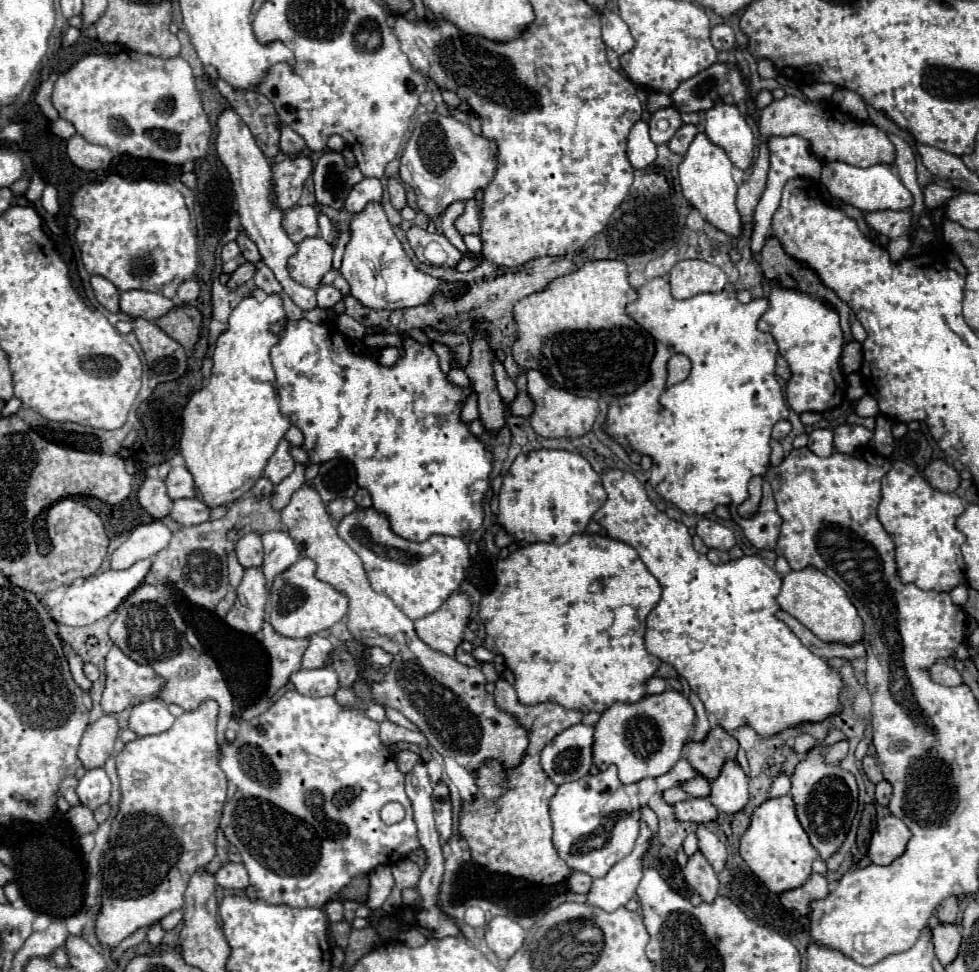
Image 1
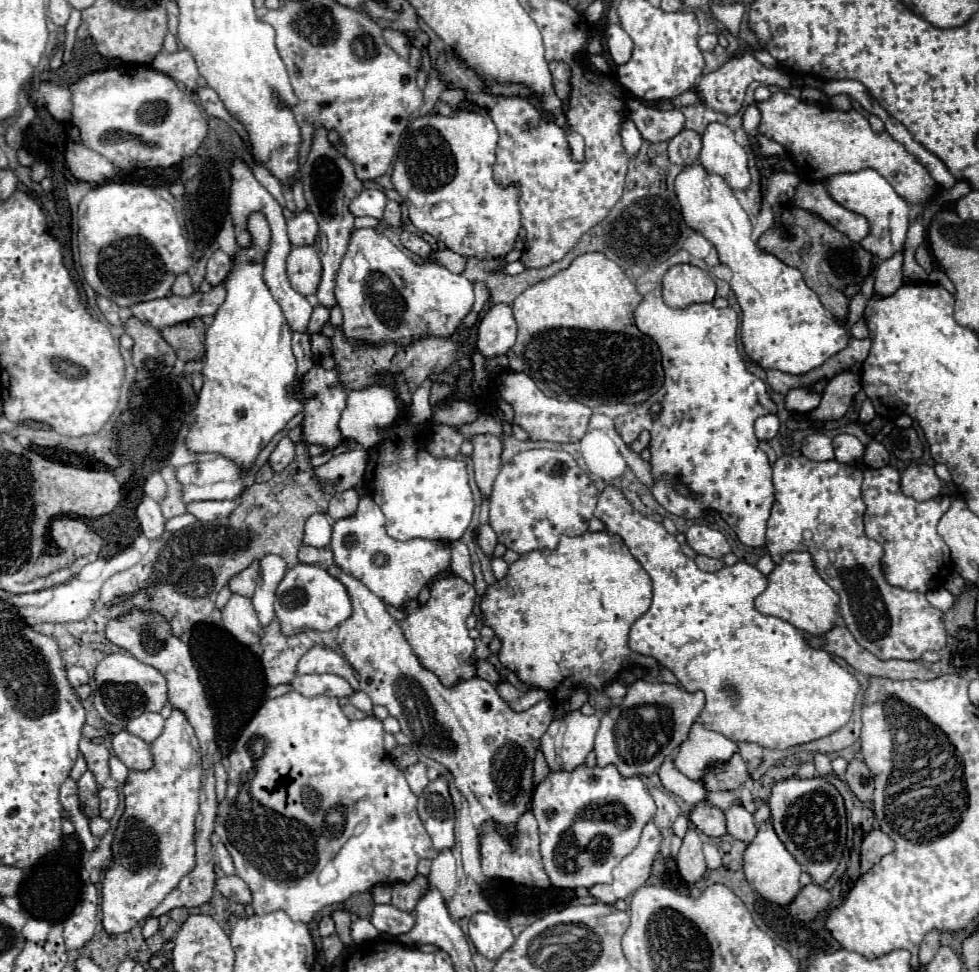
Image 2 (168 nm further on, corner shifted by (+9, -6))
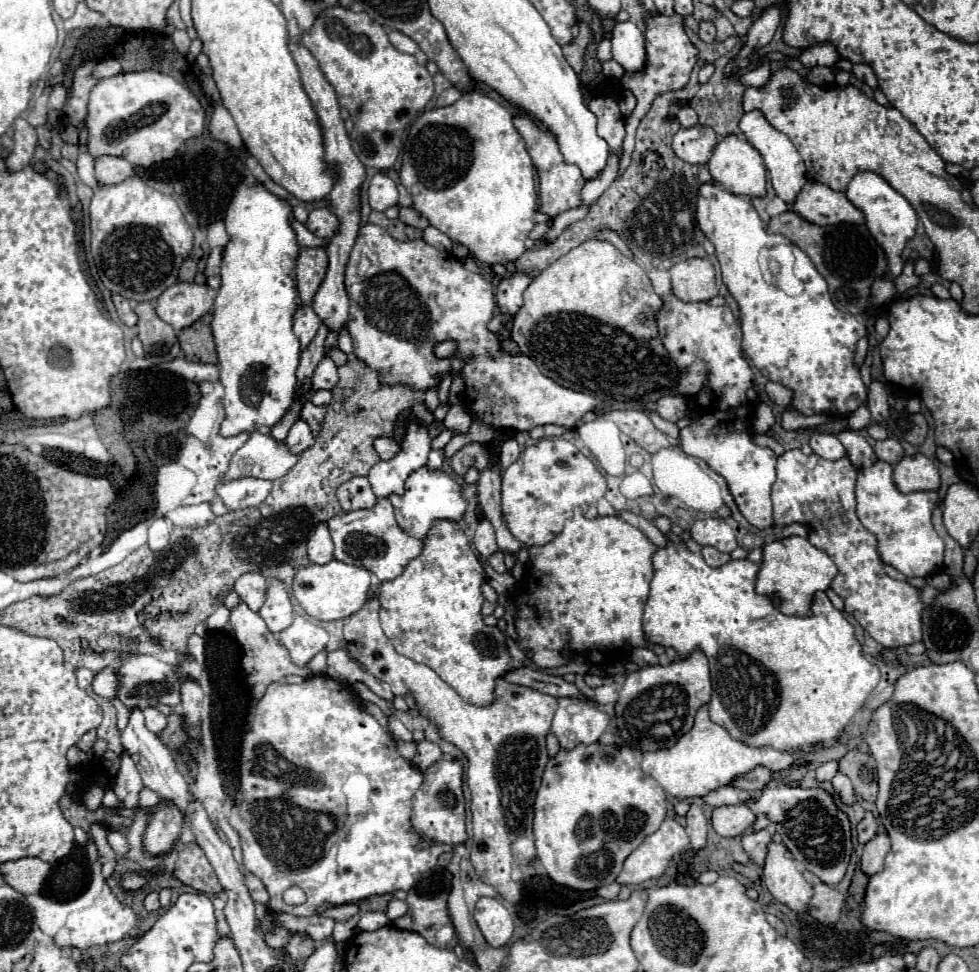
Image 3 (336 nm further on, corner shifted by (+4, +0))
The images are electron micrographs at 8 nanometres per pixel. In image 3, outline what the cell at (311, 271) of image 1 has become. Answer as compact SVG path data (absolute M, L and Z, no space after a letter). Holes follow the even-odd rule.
M302 248L296 260L296 282L300 300L304 306L312 304L312 298L322 284L328 270L328 256L324 248Z

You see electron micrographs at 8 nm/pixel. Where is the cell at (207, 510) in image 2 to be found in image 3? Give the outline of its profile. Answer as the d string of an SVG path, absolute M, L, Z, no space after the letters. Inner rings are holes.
M244 476L240 480L228 480L218 486L218 496L230 510L242 510L260 504L272 488L270 480Z

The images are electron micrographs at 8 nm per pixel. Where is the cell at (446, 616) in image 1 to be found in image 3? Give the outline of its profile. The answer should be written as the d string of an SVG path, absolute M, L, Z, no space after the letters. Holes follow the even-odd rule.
M436 520L428 530L428 536L422 538L424 548L420 556L412 558L404 572L394 580L386 580L380 584L378 600L380 600L380 624L384 634L392 640L396 652L406 658L430 666L446 684L450 684L466 702L474 706L488 706L494 702L496 680L510 672L512 658L506 646L506 634L498 626L486 626L482 620L482 582L484 570L470 548L468 536L454 520Z

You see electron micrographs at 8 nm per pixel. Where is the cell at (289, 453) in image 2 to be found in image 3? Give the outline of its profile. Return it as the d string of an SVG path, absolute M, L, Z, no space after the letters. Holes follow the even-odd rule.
M300 418L300 420L294 422L294 426L290 428L290 432L286 436L286 444L296 454L304 452L306 448L310 448L314 444L314 434L312 434L312 430L310 430L310 426L308 426L306 420Z

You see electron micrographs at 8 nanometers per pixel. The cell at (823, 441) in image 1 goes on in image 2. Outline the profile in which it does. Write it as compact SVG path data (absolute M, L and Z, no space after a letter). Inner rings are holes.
M809 434L809 436L803 440L801 454L803 454L805 458L809 458L809 460L815 460L815 462L831 460L831 458L833 458L831 438L827 438L827 436L823 436L823 434Z

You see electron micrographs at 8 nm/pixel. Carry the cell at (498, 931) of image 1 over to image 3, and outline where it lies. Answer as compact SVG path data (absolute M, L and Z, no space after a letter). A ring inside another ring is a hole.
M488 896L480 898L476 902L474 918L476 918L486 942L494 948L504 946L514 932L512 916L498 898L488 898Z

